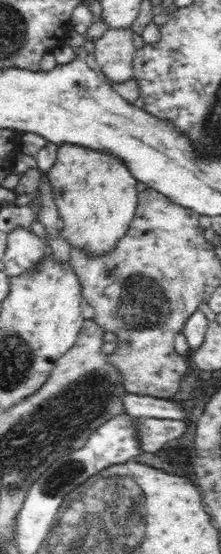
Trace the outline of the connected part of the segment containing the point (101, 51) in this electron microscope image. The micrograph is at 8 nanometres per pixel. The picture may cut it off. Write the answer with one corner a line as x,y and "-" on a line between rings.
109,29
95,42
96,63
106,79
114,83
123,83
134,78
134,43
133,32
129,29

